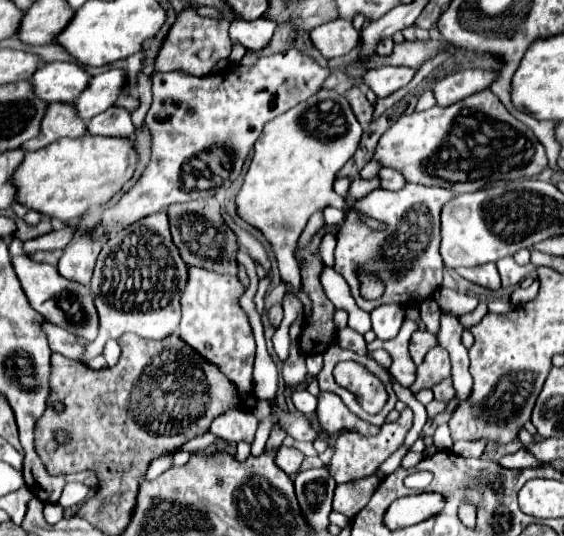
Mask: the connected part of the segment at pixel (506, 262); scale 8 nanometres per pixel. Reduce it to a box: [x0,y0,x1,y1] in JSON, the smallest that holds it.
[496,257,537,287]

